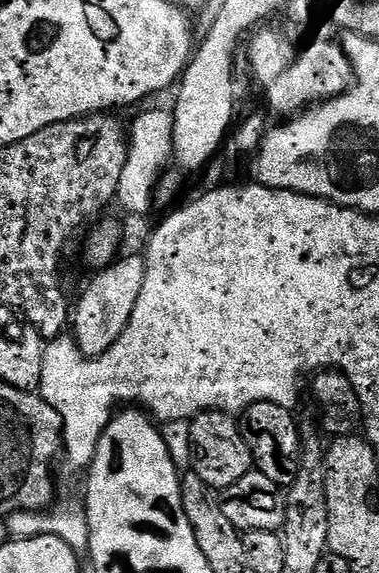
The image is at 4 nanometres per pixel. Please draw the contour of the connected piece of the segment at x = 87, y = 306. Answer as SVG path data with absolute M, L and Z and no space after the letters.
M142 256L122 257L98 270L94 274L95 278L84 287L79 301L77 297L74 302L73 336L85 357L99 357L105 351L109 351L113 343L117 343L117 339L131 321L133 307L137 307L137 299L141 299L141 287L145 287L147 262Z

